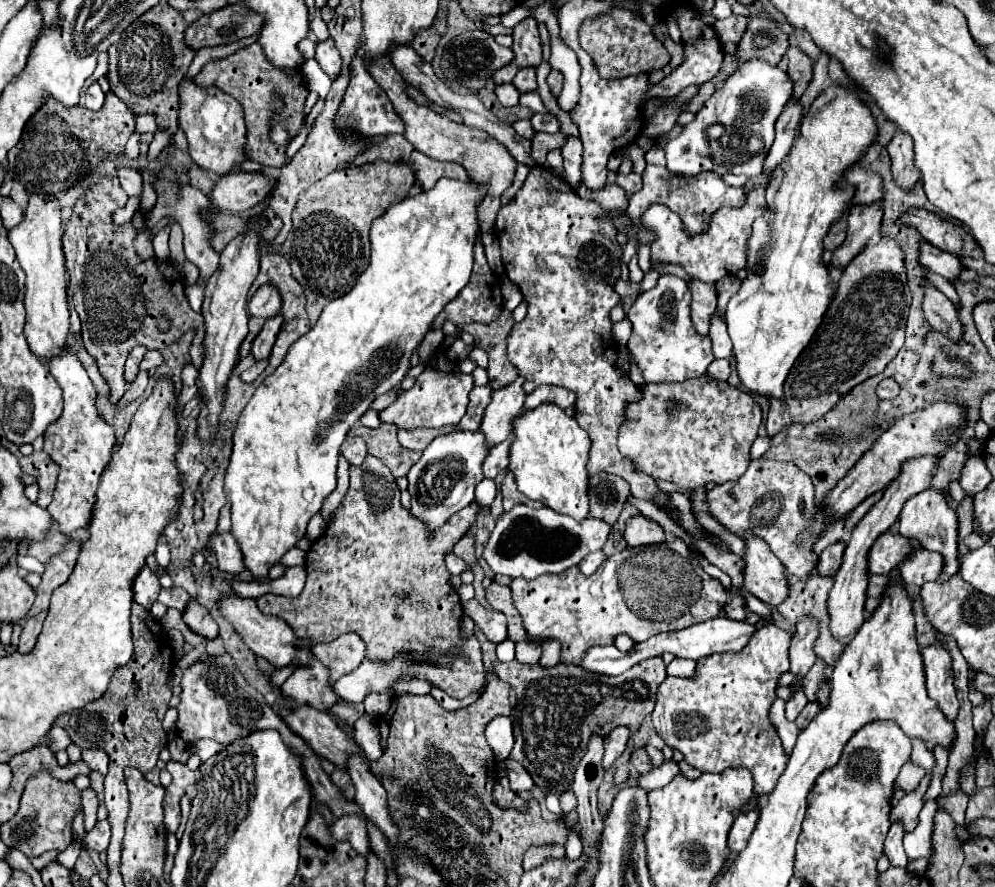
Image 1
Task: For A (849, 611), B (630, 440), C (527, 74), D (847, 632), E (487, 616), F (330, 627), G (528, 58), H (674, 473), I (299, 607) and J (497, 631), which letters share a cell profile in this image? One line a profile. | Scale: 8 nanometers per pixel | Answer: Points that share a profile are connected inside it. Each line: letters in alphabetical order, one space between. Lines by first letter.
A D
B H
C
E J
F I
G

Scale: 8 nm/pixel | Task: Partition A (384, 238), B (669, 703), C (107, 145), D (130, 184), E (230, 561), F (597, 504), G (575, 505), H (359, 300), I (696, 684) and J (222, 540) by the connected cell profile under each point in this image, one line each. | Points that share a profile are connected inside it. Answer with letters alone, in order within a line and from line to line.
A H
B I
C
D
E J
F
G

